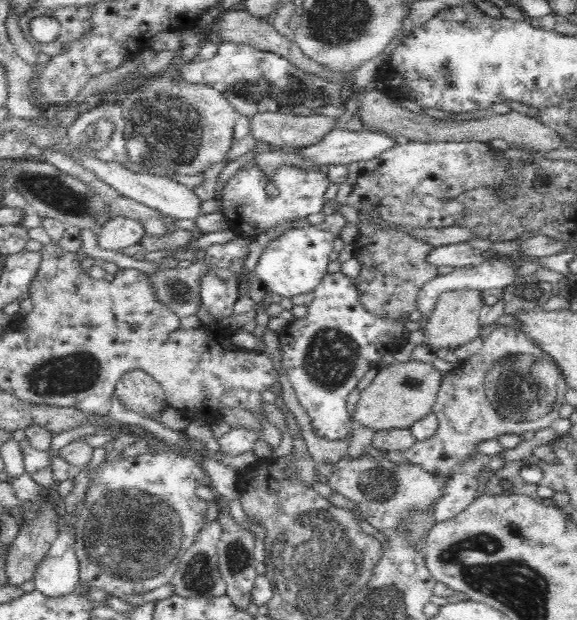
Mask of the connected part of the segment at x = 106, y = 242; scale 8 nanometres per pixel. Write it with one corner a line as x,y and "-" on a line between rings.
114,216
96,231
98,245
107,250
119,251
137,244
145,235
143,222
123,216

